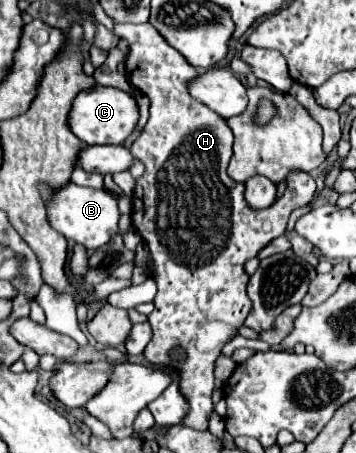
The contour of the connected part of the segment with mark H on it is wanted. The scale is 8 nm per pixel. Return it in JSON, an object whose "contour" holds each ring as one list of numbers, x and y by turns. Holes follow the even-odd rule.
{"contour":[[115,24,115,34,117,34,117,38,123,38,123,40,129,42,129,54,127,54,127,60,125,60,125,68,127,68,127,74,129,74,129,82,131,82,141,94,145,94,145,96,149,98,149,102,151,102,151,106,149,106,149,114,151,114,151,116,149,116,149,120,147,120,147,124,145,124,145,128,143,128,143,134,141,134,141,136,133,142,133,146,131,146,131,154,133,154,135,158,139,158,139,160,145,164,145,172,143,172,141,178,137,178,135,192,133,192,133,216,131,216,131,222,133,222,133,228,139,232,139,236,145,240,145,244,147,244,147,248,149,248,149,252,151,252,151,260,153,260,153,274,151,274,151,278,153,278,155,284,157,284,157,296,155,296,155,300,153,300,155,310,149,314,149,324,151,324,151,328,153,328,153,338,151,338,151,342,147,344,143,356,145,356,145,360,147,360,151,366,157,366,157,368,165,368,165,366,173,366,173,364,179,366,179,368,175,370,177,376,179,376,179,390,181,390,181,394,185,396,185,400,187,400,187,404,189,404,189,412,183,416,183,422,181,422,181,424,187,426,187,428,199,430,199,432,207,432,207,428,209,428,209,416,211,416,211,412,213,412,213,402,211,402,211,390,213,390,213,362,215,362,217,356,221,354,221,348,223,348,233,336,237,336,237,328,245,322,245,318,247,318,247,314,249,314,249,310,251,310,251,300,247,298,247,292,245,292,247,282,249,282,249,274,245,272,245,262,251,260,251,258,255,258,255,256,257,256,257,254,259,254,273,238,277,238,277,236,281,236,281,234,285,232,285,228,287,228,287,218,289,218,289,214,291,214,295,208,305,206,305,204,309,204,309,202,313,200,313,194,315,194,315,180,313,180,307,172,288,174,287,190,285,190,285,194,283,194,281,198,277,198,269,208,253,210,253,208,245,202,245,186,243,186,241,182,235,182,235,180,231,180,231,178,227,176,227,164,229,164,229,158,231,158,231,154,233,154,233,132,229,130,229,126,225,124,225,120,223,120,221,116,217,116,213,110,205,108,205,104,193,100,193,98,189,96,189,92,187,92,187,80,189,80,191,76,195,76,197,70,195,70,193,66,189,66,189,62,187,62,175,48,171,48,171,46,165,42,165,38,163,38,151,24],[175,346,185,348,187,358,185,358,183,362,169,362,169,354,167,354,167,352,169,352,169,348,175,348]]}

